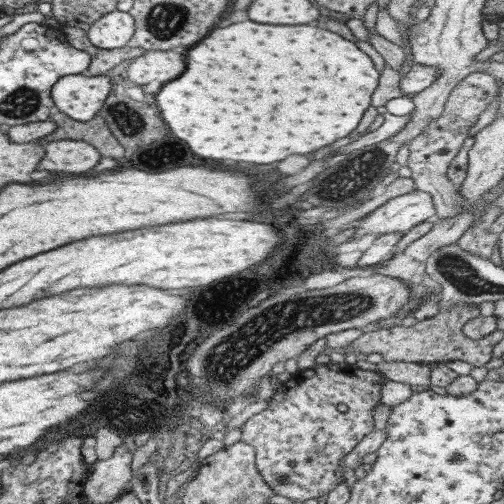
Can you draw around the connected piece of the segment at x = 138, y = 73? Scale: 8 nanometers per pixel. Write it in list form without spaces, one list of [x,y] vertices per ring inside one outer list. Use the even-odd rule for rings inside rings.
[[[146,50],[130,60],[126,68],[127,84],[145,85],[151,80],[169,82],[183,72],[183,54],[177,50]]]

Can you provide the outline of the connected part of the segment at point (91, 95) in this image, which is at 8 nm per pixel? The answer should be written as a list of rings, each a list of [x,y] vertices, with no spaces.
[[[66,74],[51,86],[50,97],[59,112],[85,122],[97,114],[112,87],[104,74]]]

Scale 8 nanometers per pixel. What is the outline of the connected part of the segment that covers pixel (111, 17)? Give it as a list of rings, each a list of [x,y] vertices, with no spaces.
[[[117,9],[100,16],[89,25],[86,36],[89,42],[100,49],[118,49],[128,43],[134,33],[134,20],[128,12]]]

